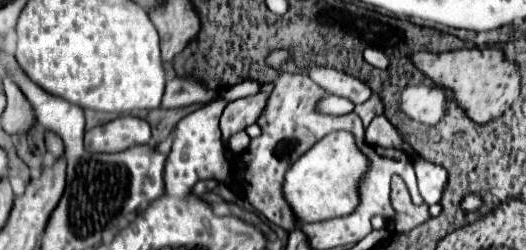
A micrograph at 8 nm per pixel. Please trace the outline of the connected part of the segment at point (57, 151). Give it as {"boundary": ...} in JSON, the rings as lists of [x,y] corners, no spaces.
{"boundary":[[[47,134],[47,136],[45,136],[45,142],[47,142],[47,150],[53,154],[55,160],[63,158],[63,142],[61,142],[59,136],[55,136],[55,134]]]}

